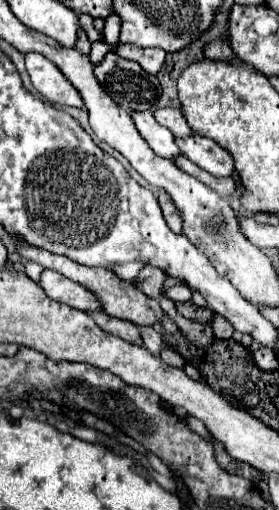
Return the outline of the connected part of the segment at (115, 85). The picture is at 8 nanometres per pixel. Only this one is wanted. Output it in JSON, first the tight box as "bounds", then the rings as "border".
{"bounds":[94,52,160,110],"border":[[[114,52],[94,66],[94,76],[110,94],[110,98],[126,110],[152,110],[160,98],[160,84],[140,64],[126,60]]]}

